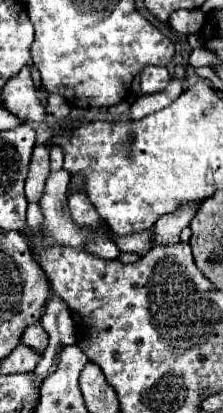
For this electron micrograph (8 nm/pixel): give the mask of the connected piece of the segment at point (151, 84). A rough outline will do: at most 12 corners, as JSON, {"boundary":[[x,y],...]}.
{"boundary":[[146,66],[140,90],[154,94],[166,88],[170,74],[162,66]]}

